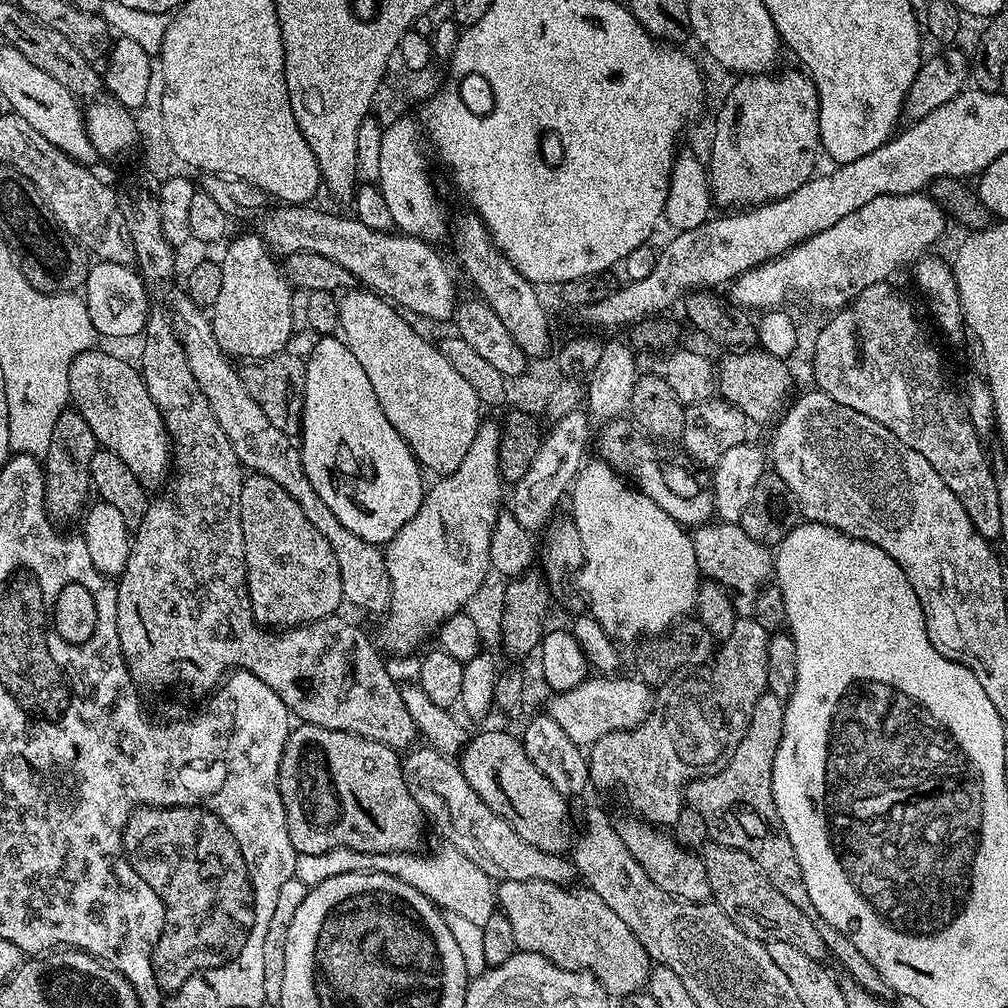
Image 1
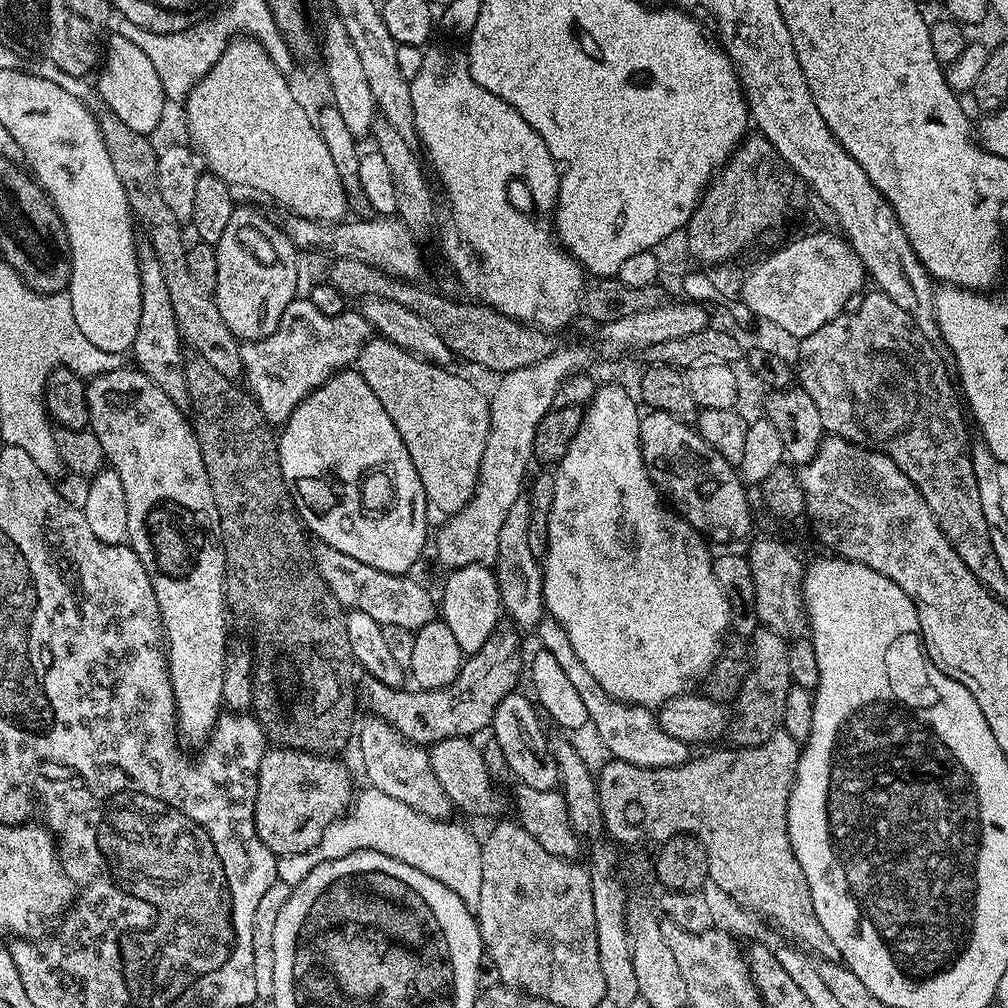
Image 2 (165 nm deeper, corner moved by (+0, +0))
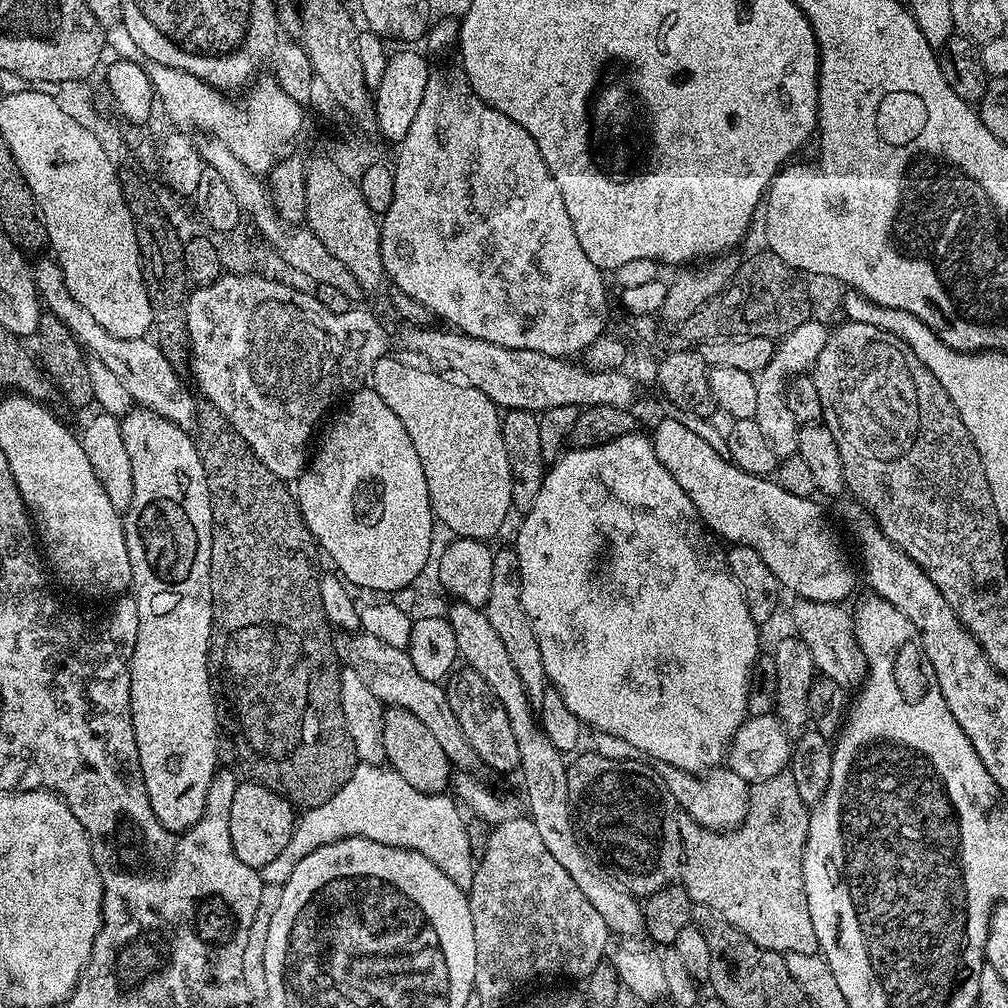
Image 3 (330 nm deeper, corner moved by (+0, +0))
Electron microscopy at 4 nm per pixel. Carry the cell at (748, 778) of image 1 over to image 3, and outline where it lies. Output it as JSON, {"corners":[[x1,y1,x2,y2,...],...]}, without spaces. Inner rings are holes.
{"corners":[[595,750,583,752,575,757,576,761,568,764,566,774,572,818,577,833,590,849,591,855,630,895,647,898,660,888,680,885,688,891,693,904,710,906,710,910,730,922,730,926,746,934,750,942,766,950,781,954,820,952,818,934,814,934,814,922,810,922,810,906,806,902,802,874,810,808,798,795,798,786,794,786,791,771,785,770,774,774,774,778,753,783,748,794,746,818,737,828,717,832,694,822,694,818,690,818,690,814,678,806,674,794,670,794,666,782,651,763,640,758,602,758,602,754]]}

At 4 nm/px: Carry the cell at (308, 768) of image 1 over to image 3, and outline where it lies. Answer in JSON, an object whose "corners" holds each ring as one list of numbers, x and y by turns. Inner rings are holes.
{"corners":[[251,778,245,781,245,784,244,781,237,783,234,803,230,806,230,842,234,842,234,854,238,854,246,866,259,870,286,850,286,844,296,828,298,812,285,796,279,796]]}

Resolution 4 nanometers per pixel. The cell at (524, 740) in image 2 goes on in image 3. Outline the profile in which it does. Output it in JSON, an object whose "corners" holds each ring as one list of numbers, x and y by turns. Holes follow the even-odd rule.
{"corners":[[471,670,463,671,455,673,446,689,450,706,461,723,467,742,477,752,481,765,487,765,496,772,515,773,520,766,518,742,514,739,514,730,510,730,510,718,506,710,502,710,502,702,494,698,494,690,490,690,490,686,479,674]]}

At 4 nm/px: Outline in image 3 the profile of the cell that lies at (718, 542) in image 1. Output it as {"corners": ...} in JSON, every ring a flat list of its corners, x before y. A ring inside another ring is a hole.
{"corners":[[797,599,795,603,792,608,792,624,796,628,793,629,795,635,799,636,802,642,806,642,810,654,814,654,817,673,821,677,840,683,847,690,865,683,868,663,856,644,853,613,847,612,843,603,823,604,802,599]]}

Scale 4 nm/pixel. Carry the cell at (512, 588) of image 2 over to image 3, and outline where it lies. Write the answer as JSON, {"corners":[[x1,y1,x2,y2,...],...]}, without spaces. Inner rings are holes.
{"corners":[[497,547,492,561,494,574,490,574,490,598,486,605,490,626,494,626,498,638,502,638,502,642,506,645,506,650,510,653,510,662,514,662,514,670,518,670,518,678,522,678,522,686,526,686,526,694,533,702,540,702,550,685,546,666,542,666,542,650,538,650,538,638,522,606,522,582,518,558,511,547,500,549]]}

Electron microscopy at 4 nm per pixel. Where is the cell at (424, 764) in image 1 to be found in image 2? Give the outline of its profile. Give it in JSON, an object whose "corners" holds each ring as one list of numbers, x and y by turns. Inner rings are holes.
{"corners":[[368,718,362,724,358,728,358,740,360,736,360,760,364,763,365,774,368,775,367,783,382,794,390,794,390,798,398,798,398,802,406,802,406,806,430,818,449,819,454,812,452,802,442,790,438,778,434,778,428,752,402,738,398,730,394,730,384,720]]}

